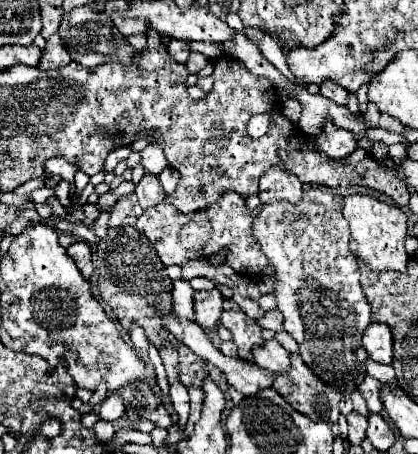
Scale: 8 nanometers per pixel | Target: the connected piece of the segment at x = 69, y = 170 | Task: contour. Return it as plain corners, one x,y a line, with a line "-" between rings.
50,157
50,159
46,159
46,163
44,163
44,171
48,171
48,173
58,173
64,181
70,183
70,189
72,189
72,193
74,193
72,181
74,181
74,175
76,175
76,171
78,171
76,165
68,163
64,157

